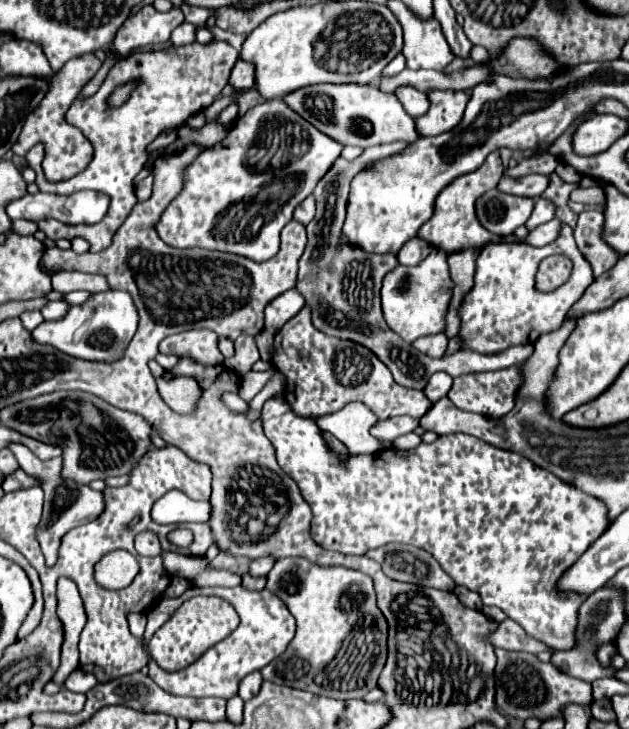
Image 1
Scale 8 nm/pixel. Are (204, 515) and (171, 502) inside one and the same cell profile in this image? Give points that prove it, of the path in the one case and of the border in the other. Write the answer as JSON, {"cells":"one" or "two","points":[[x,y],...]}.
{"cells":"one","points":[[188,509]]}

